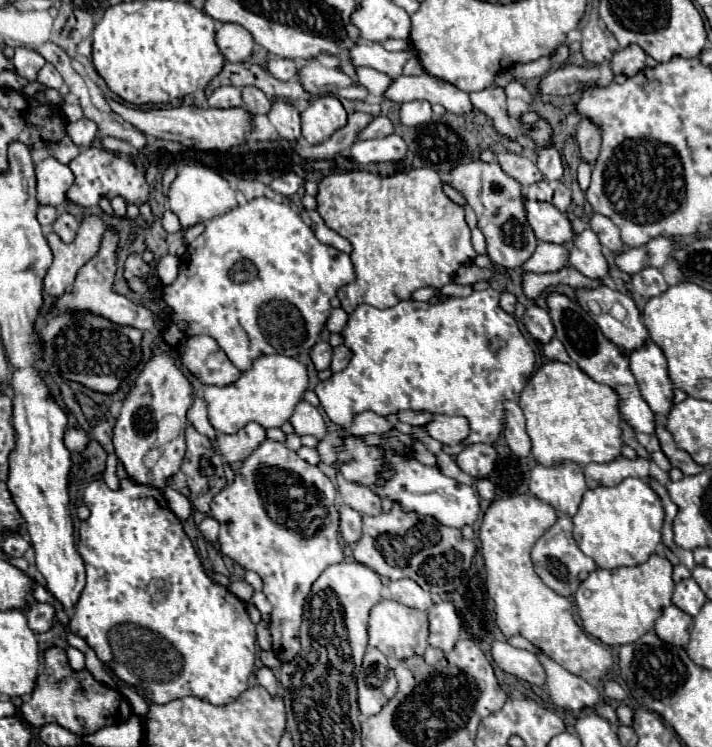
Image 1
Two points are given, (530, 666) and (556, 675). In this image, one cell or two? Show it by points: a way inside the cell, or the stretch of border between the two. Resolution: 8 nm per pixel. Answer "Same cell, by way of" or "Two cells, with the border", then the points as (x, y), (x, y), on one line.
Two cells, with the border (537, 653), (539, 659), (541, 660), (541, 663), (543, 664), (543, 667), (545, 668), (545, 689)

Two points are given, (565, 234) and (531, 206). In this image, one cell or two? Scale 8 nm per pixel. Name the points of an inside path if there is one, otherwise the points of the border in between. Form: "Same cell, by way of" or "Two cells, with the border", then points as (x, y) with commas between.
Same cell, by way of (562, 219), (541, 216)

